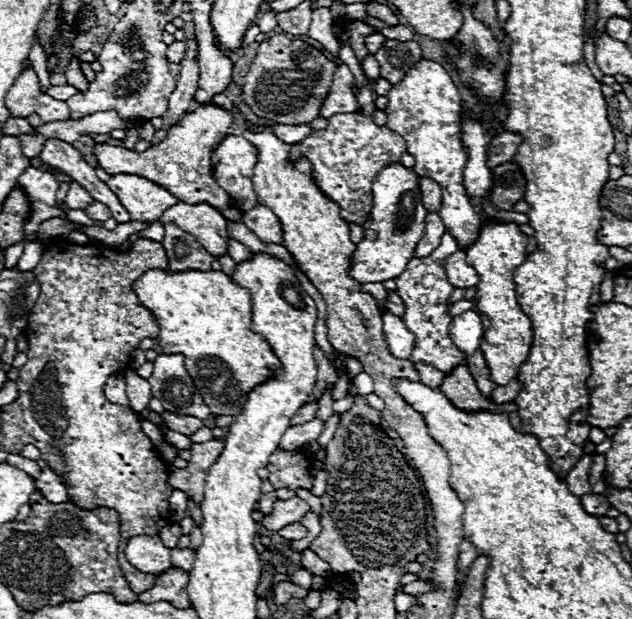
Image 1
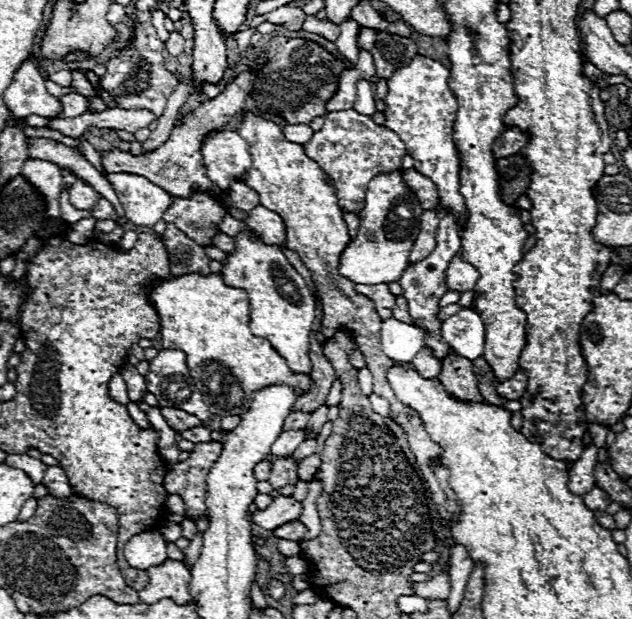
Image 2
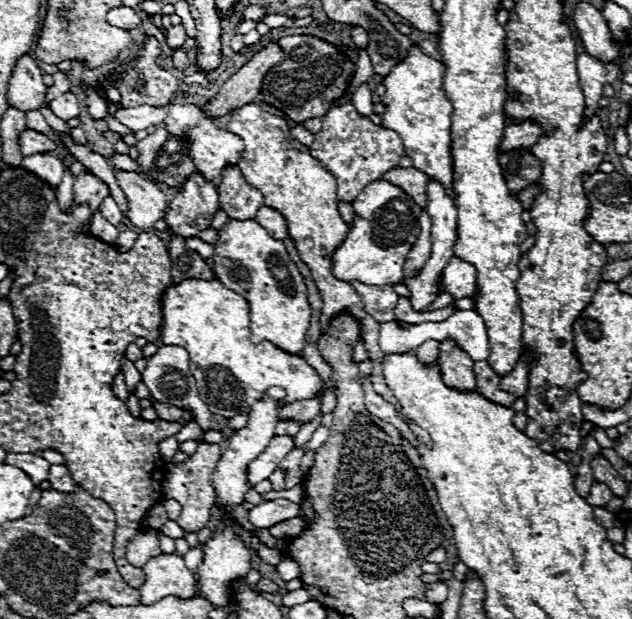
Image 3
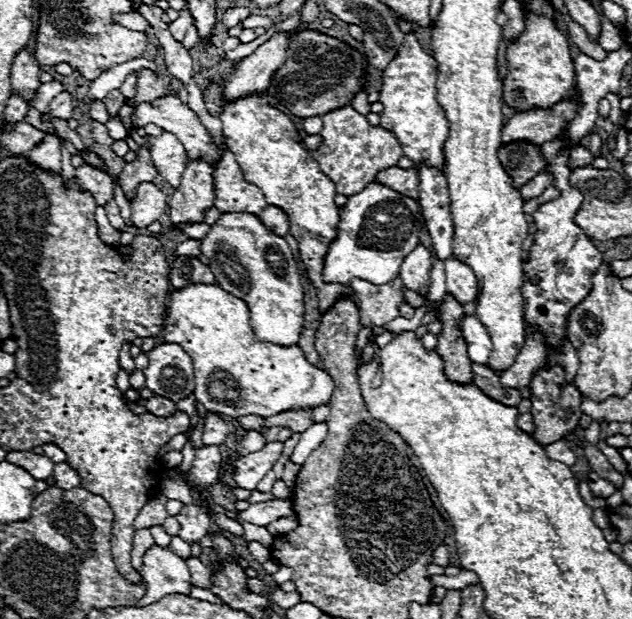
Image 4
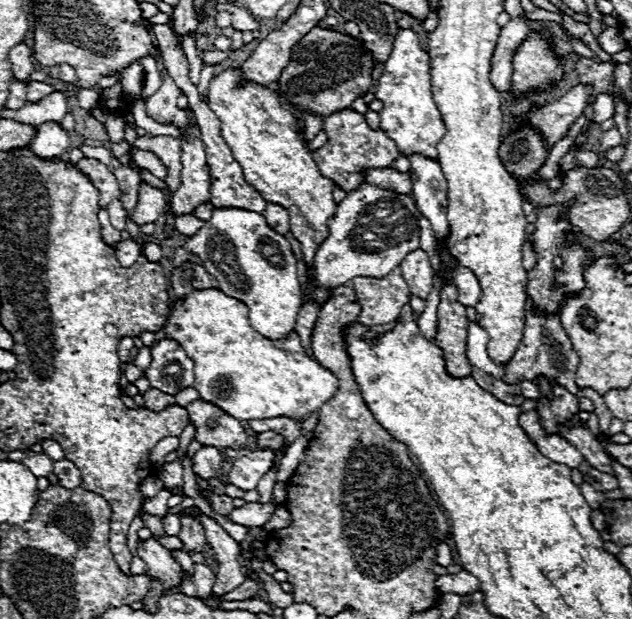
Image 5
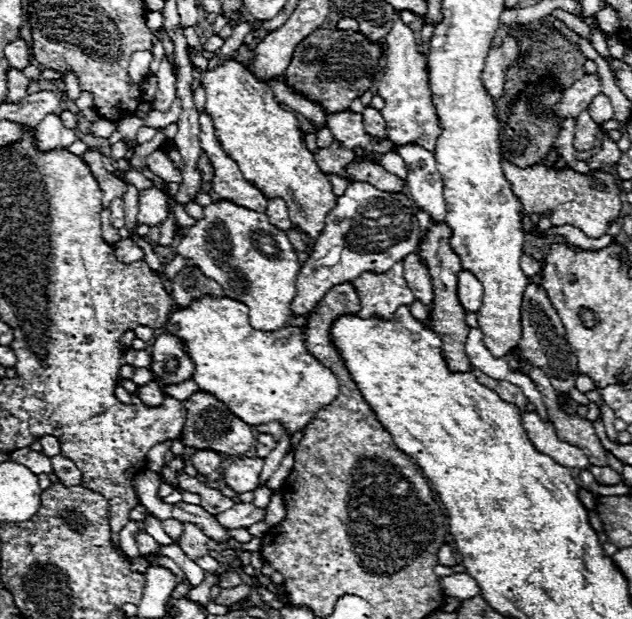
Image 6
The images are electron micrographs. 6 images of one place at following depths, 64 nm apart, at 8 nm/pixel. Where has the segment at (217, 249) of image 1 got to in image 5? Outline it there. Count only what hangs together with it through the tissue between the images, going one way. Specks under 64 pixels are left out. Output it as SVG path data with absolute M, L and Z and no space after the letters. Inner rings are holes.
M186 106L188 118L192 126L186 134L180 134L180 148L182 148L182 174L180 174L180 188L170 196L170 206L174 216L178 214L192 214L192 210L204 202L210 202L210 172L206 164L206 152L200 140L200 130L190 106Z

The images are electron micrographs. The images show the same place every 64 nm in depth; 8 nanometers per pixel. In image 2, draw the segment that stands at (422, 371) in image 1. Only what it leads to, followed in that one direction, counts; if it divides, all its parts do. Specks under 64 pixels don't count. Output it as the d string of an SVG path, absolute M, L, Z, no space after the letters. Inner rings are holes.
M422 348L414 360L412 360L414 368L418 368L422 372L424 378L436 378L440 374L440 362L436 360L436 356L430 352L430 348Z

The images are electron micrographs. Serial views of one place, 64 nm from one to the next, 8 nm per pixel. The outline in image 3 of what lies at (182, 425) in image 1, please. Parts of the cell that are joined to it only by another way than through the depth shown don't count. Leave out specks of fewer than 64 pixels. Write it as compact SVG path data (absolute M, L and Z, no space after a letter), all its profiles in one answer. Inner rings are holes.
M154 402L154 410L156 410L158 418L168 420L168 422L174 422L174 420L192 422L192 416L190 416L188 412L184 412L182 408L174 408L174 406L170 406L170 404L158 404L158 402Z

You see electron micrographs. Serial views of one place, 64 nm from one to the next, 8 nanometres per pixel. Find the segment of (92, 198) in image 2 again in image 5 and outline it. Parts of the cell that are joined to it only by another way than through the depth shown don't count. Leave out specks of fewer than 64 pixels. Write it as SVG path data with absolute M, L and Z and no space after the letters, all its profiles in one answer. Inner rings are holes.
M82 158L78 162L78 166L84 170L84 174L88 174L88 178L92 180L92 184L96 184L98 192L100 192L100 206L106 208L110 204L110 200L120 198L120 186L114 178L114 174L96 158Z

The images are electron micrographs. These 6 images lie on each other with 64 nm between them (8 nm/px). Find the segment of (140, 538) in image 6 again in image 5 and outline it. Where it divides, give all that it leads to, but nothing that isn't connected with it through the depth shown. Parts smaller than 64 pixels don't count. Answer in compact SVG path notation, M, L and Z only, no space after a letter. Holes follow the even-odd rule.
M154 538L140 542L138 556L148 564L146 576L156 576L156 578L164 580L164 584L168 584L170 588L180 586L180 578L184 576L184 570L170 556L170 552L164 546L160 546Z

